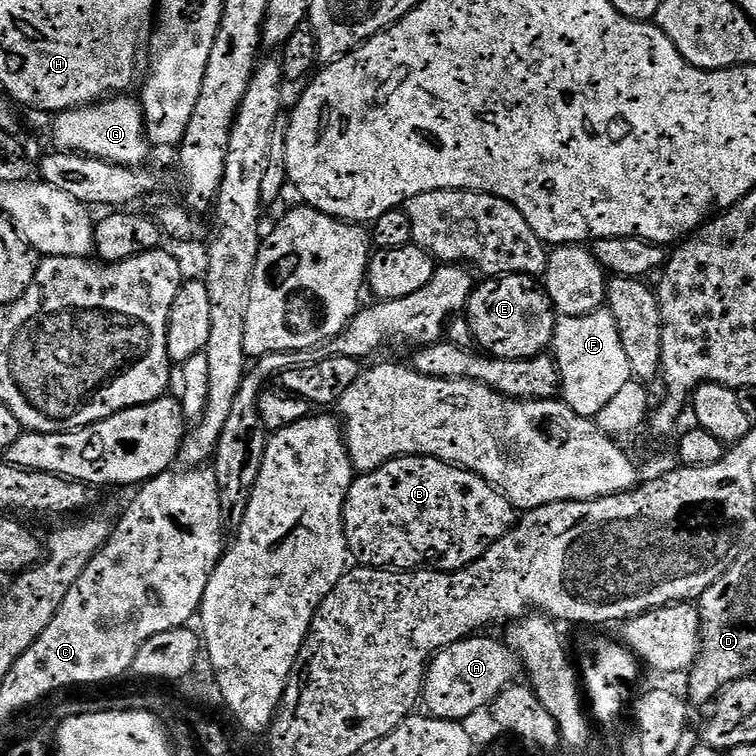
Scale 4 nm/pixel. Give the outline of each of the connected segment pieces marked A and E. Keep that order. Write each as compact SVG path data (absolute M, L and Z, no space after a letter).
M473 634L467 640L459 640L436 653L428 662L428 672L424 676L422 704L427 715L435 716L438 720L467 721L467 716L475 714L479 708L487 709L497 695L513 683L512 671L517 670L518 664L513 653L498 639L487 640L487 635Z
M502 276L492 283L480 283L473 287L466 309L468 328L479 349L493 359L506 361L532 360L543 355L552 345L558 319L543 287L530 276Z

